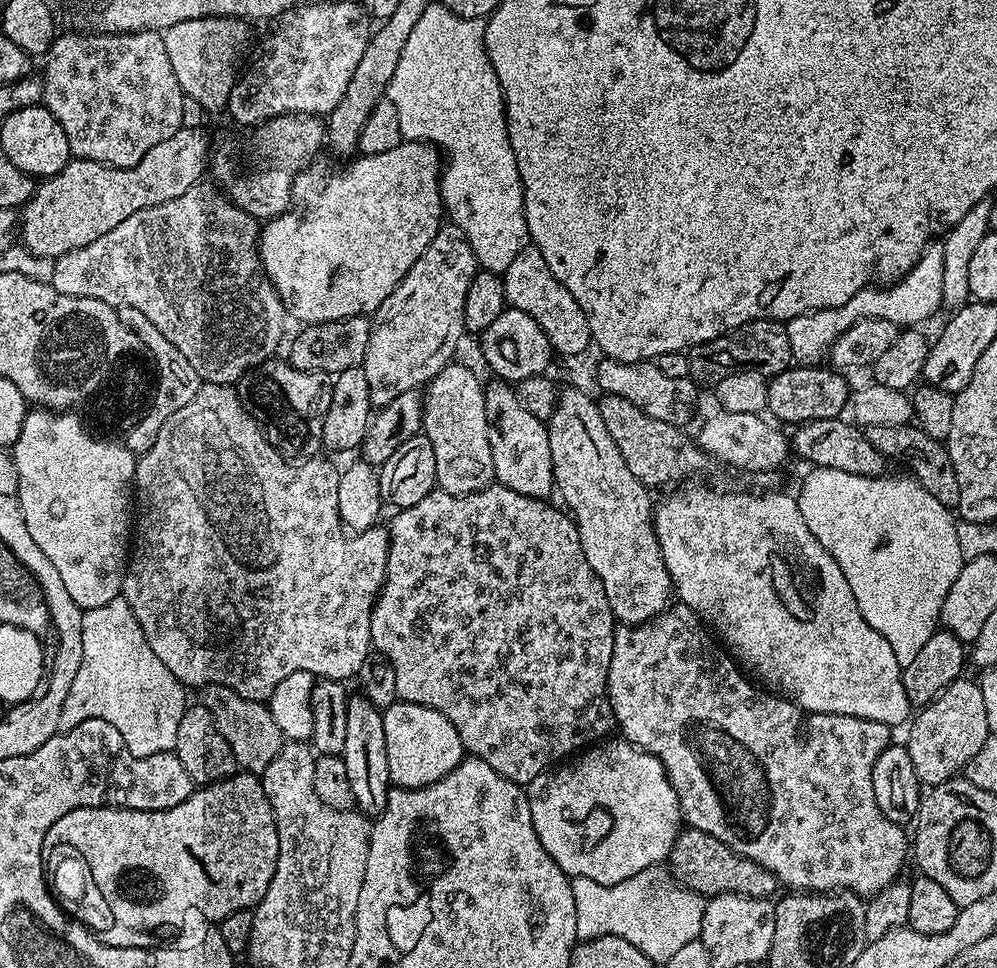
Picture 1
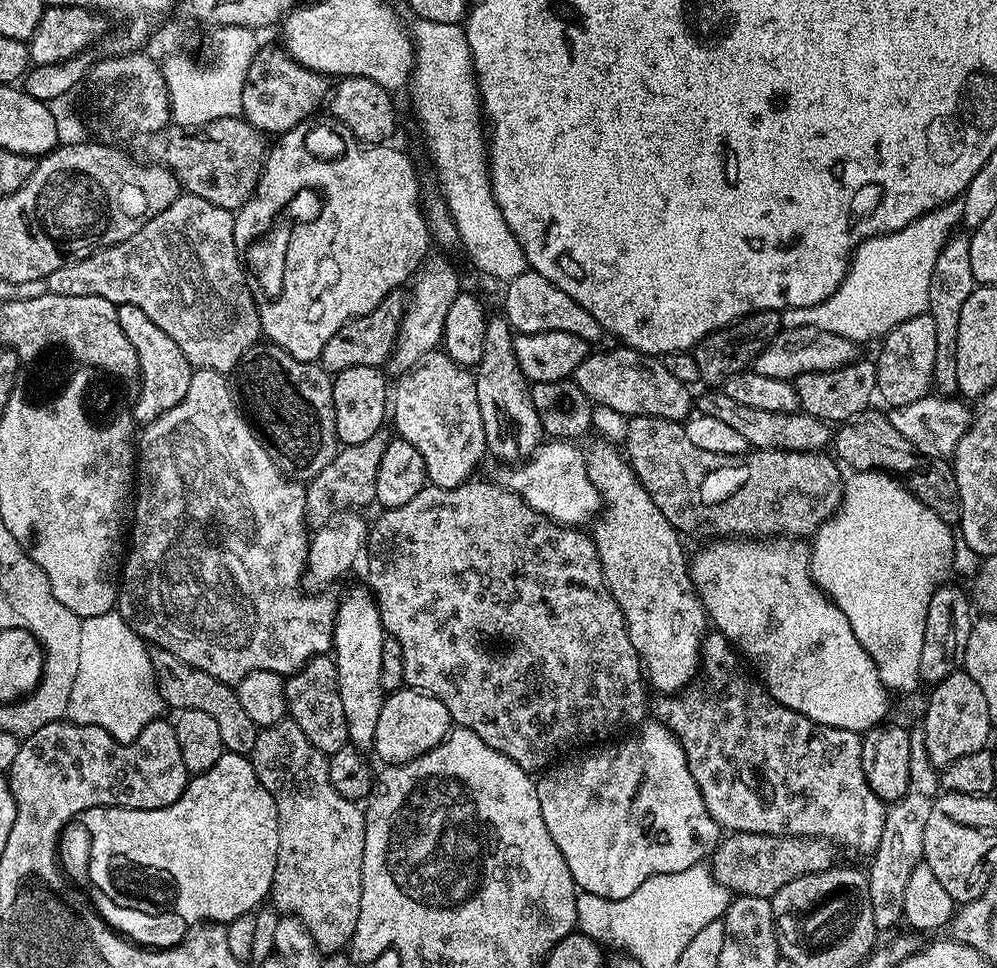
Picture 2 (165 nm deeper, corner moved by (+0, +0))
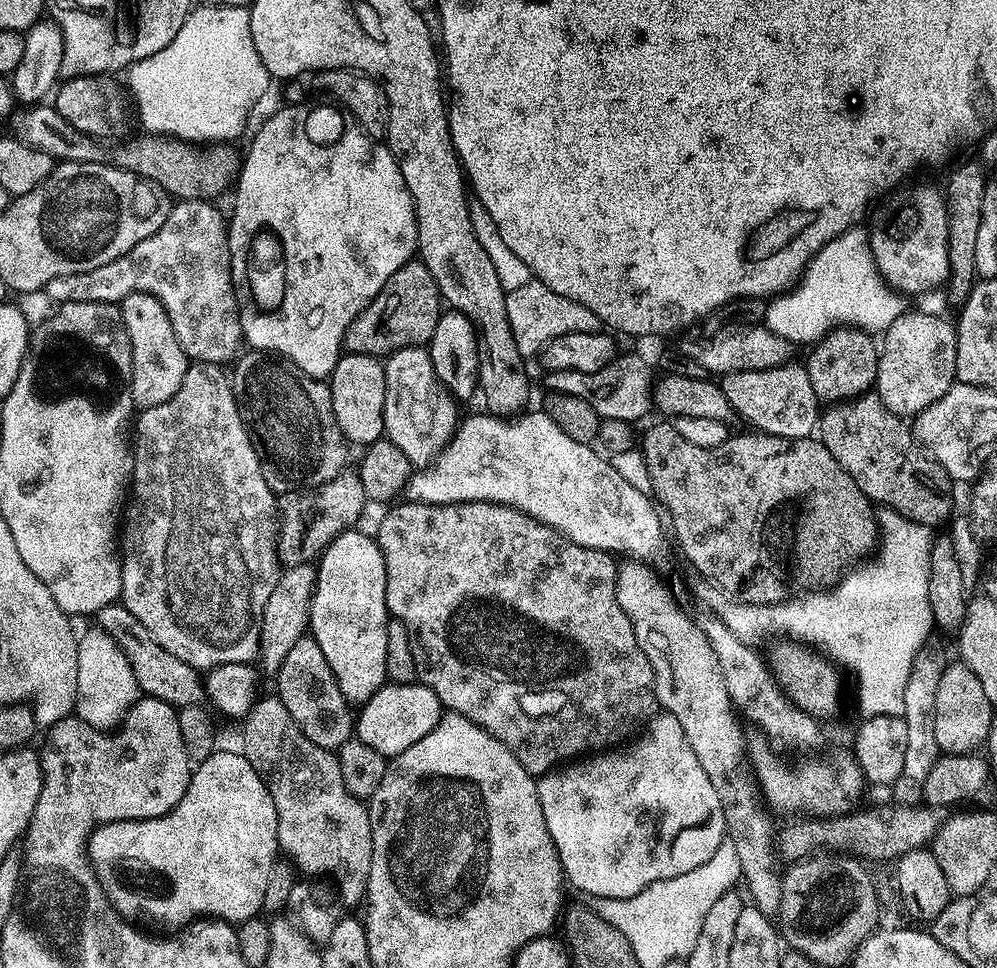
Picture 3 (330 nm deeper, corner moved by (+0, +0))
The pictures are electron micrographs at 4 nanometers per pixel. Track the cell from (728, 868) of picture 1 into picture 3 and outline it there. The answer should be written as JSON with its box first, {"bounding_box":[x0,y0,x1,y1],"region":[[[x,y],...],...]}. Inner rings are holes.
{"bounding_box":[778,802,946,862],"region":[[[892,802],[889,808],[884,808],[880,816],[876,812],[854,812],[849,814],[836,814],[831,818],[820,818],[816,825],[812,824],[788,824],[785,828],[781,827],[778,832],[778,848],[783,859],[788,862],[803,860],[815,853],[825,844],[825,849],[831,850],[836,854],[860,854],[865,852],[872,860],[889,860],[895,862],[900,859],[902,854],[910,850],[918,850],[931,845],[935,840],[938,830],[945,824],[946,812],[942,808],[929,808],[927,806],[913,806]]]}

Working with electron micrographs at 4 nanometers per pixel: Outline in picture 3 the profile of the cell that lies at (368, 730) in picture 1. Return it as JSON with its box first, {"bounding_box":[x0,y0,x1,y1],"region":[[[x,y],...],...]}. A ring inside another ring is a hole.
{"bounding_box":[308,530,390,706],"region":[[[361,530],[343,532],[334,542],[324,547],[315,565],[316,585],[312,590],[312,601],[308,610],[308,626],[310,634],[322,646],[322,654],[326,654],[326,662],[330,662],[330,670],[338,682],[338,690],[353,706],[362,706],[380,688],[383,688],[386,674],[386,630],[390,613],[386,606],[386,562],[382,558],[382,550],[371,535]]]}

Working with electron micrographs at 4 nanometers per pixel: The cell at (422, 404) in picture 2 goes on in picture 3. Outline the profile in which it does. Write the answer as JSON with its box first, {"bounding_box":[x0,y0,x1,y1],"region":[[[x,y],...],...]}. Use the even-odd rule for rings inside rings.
{"bounding_box":[383,347,458,466],"region":[[[427,347],[403,348],[393,352],[391,356],[383,361],[384,377],[386,378],[386,406],[384,407],[384,436],[414,466],[431,464],[437,453],[443,451],[452,434],[458,426],[458,415],[456,416],[457,401],[447,392],[441,384],[438,374],[434,374],[434,362],[430,358]]]}

